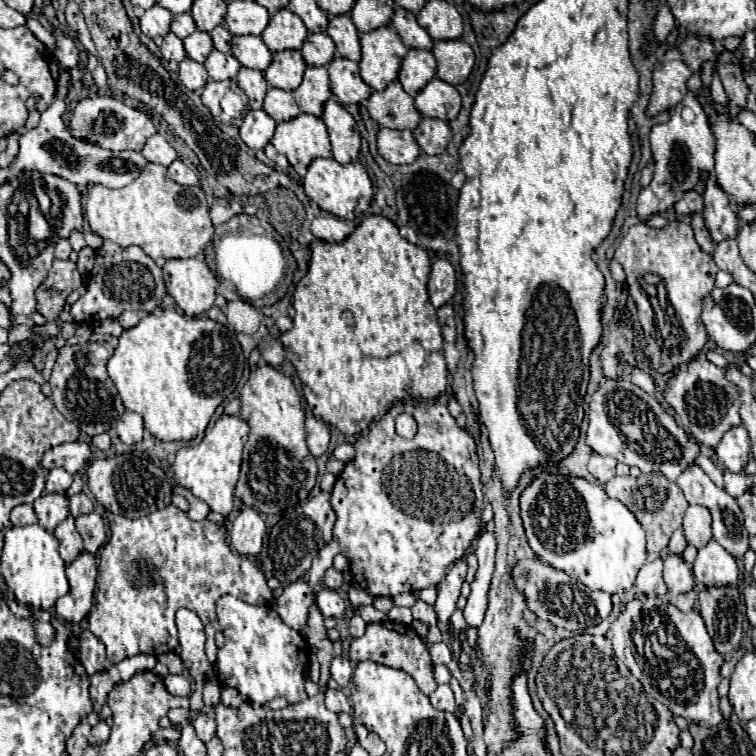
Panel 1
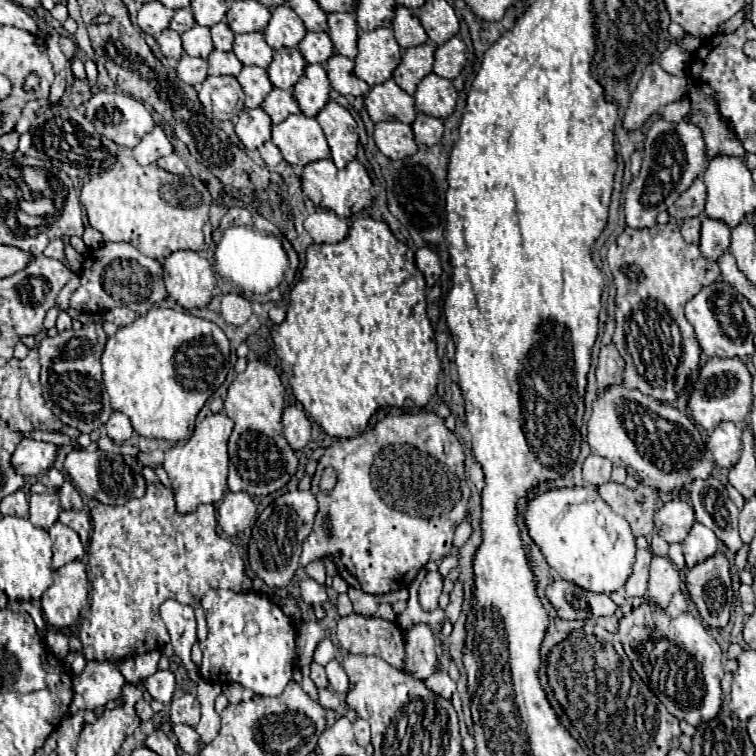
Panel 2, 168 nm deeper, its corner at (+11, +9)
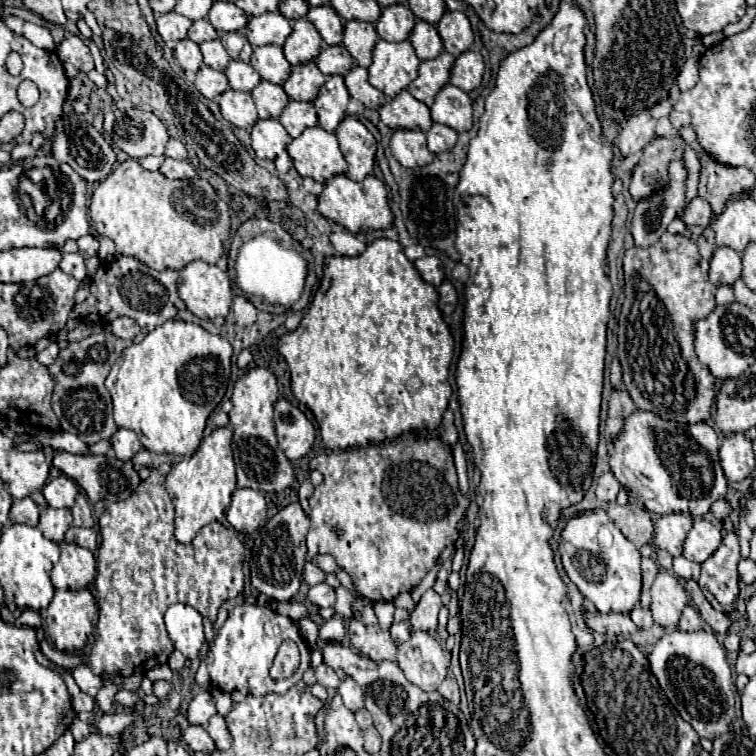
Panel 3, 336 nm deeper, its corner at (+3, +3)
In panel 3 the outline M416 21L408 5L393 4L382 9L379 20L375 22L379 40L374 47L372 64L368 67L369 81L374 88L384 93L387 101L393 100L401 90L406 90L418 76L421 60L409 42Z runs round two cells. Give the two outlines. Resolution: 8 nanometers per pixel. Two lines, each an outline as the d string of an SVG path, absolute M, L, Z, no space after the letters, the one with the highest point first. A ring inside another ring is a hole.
M393 4L382 9L379 20L375 22L376 32L381 40L402 42L409 40L416 21L408 5Z
M379 39L368 67L370 84L383 92L387 101L393 100L417 78L420 64L409 40L387 42Z

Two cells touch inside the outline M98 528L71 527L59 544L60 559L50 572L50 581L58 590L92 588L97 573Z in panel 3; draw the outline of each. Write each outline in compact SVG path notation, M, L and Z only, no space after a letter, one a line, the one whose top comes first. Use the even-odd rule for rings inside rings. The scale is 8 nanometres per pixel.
M71 527L66 531L65 543L73 543L96 554L99 547L98 528Z
M73 543L59 544L60 559L50 572L50 581L58 590L92 588L97 573L96 554Z

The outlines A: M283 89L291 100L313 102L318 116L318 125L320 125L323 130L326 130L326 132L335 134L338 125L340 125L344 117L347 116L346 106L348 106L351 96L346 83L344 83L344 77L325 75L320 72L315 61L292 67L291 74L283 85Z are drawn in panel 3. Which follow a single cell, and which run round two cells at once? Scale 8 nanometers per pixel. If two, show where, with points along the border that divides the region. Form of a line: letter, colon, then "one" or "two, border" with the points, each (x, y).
A: two, border (327, 76), (319, 89), (313, 101)

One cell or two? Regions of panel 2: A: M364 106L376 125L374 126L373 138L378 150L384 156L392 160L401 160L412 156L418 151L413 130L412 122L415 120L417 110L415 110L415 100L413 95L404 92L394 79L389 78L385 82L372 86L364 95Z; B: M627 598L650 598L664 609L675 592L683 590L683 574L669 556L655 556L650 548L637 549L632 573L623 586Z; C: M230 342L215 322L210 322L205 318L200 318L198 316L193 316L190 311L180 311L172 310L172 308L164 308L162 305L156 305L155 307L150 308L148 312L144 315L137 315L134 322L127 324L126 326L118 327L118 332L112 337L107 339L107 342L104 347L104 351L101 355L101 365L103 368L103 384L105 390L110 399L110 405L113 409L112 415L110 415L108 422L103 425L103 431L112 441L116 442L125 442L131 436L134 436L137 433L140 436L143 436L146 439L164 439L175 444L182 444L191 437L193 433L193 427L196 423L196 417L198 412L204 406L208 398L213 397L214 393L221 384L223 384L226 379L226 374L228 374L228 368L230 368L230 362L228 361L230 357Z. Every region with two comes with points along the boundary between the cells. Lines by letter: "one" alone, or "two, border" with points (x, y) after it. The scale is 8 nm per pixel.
A: two, border (376, 123), (378, 121), (395, 119), (410, 125)
B: two, border (653, 555), (648, 567), (646, 597)
C: two, border (113, 411), (116, 409), (121, 411), (129, 419), (135, 432)

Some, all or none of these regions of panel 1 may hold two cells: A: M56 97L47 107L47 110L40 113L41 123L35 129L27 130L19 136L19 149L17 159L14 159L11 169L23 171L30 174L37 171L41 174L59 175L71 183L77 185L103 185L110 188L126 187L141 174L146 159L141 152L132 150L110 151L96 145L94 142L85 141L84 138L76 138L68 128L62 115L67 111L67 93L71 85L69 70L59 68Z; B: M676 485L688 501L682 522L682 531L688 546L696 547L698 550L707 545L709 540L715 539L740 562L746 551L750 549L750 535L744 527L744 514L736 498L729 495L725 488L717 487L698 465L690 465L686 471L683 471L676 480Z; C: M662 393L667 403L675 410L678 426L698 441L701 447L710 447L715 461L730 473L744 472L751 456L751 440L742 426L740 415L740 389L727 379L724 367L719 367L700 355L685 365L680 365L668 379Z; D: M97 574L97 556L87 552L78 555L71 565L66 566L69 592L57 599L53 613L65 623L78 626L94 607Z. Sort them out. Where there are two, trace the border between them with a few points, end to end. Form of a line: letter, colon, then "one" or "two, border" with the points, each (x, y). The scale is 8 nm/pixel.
A: one
B: two, border (688, 504), (700, 504), (706, 508), (711, 518), (712, 538)
C: two, border (741, 426), (733, 426), (716, 446), (711, 449)
D: one

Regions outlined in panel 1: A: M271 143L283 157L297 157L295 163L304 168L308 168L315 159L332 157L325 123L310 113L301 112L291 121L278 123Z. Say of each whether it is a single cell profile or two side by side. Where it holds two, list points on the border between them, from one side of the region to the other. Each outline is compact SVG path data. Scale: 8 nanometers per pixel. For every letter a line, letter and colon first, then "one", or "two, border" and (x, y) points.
A: one

